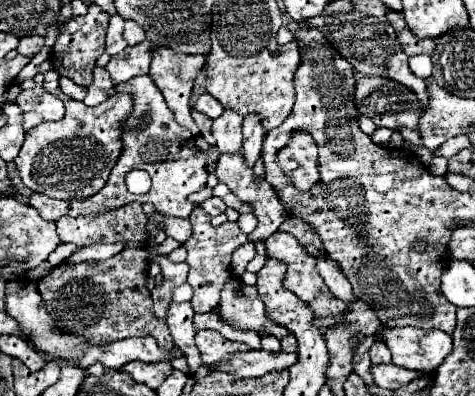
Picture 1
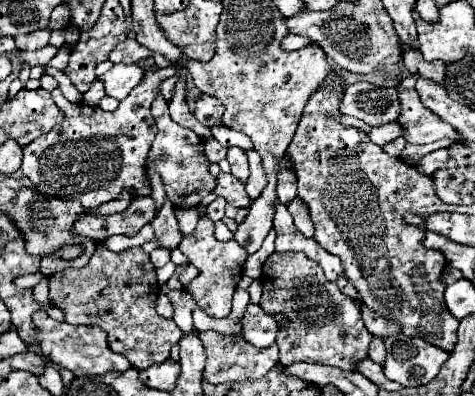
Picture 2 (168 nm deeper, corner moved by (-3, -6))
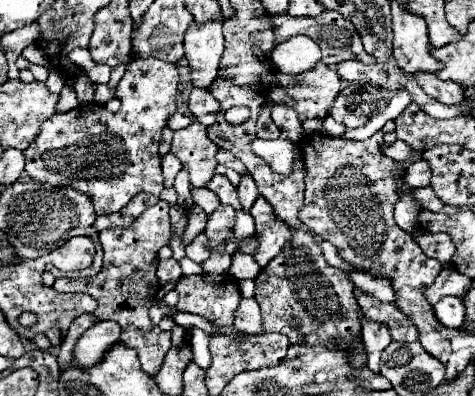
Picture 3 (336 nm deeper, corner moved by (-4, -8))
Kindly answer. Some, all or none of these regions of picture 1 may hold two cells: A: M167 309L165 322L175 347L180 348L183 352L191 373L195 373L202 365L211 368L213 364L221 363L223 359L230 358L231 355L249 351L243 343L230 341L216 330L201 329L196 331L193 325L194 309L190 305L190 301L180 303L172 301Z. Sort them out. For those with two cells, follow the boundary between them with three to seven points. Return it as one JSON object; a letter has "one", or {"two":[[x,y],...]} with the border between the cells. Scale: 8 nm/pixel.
{"A":{"two":[[197,331],[194,335],[194,342],[203,364]]}}

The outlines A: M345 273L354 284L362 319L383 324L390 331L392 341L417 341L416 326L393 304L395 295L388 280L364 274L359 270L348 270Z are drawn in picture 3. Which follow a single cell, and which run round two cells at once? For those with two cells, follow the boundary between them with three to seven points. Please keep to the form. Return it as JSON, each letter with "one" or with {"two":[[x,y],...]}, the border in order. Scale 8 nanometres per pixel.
{"A":{"two":[[355,289],[359,289],[372,298],[392,303]]}}

